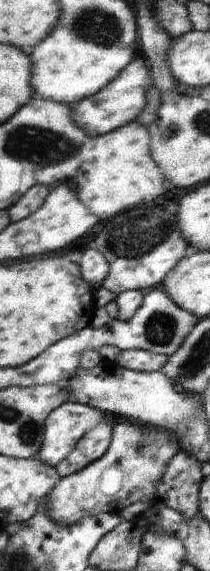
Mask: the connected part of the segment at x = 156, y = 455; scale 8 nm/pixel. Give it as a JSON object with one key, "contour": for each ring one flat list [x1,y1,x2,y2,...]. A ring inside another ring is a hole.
{"contour":[[131,421,114,422,113,442,96,462,77,474,61,478,50,492,48,514,61,525,73,525,86,516,115,512,119,514,130,504,152,503,157,486,165,477,167,465,181,450,180,445,165,432]]}

